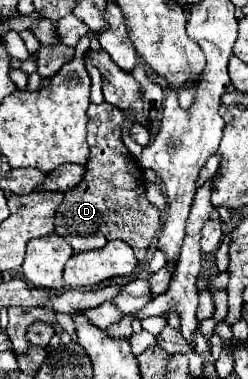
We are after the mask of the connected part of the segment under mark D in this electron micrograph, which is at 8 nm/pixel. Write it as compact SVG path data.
M100 103L90 105L86 115L90 145L86 173L74 189L64 193L64 201L56 211L54 233L66 239L74 253L102 249L108 241L122 239L134 249L136 259L142 261L160 231L160 211L146 199L144 173L137 162L131 162L130 153L122 143L120 125L124 123L124 113L110 103Z

